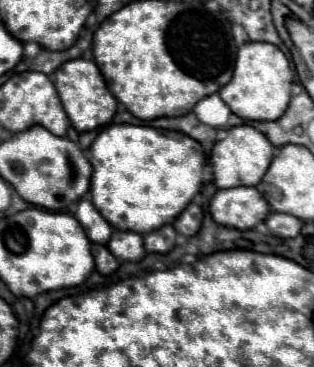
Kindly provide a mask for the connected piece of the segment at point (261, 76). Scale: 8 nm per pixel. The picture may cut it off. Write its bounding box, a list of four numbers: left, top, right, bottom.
[220,41,292,121]

